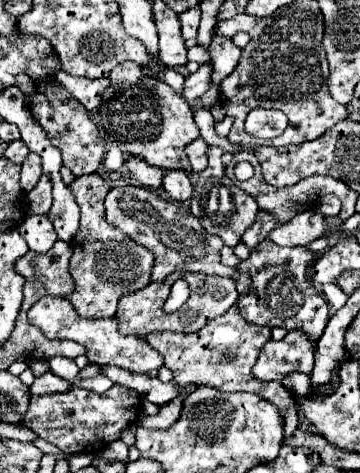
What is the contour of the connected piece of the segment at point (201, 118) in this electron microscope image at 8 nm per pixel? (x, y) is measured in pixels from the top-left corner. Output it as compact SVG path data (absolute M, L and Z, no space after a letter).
M196 108L196 110L194 110L194 122L196 122L198 128L200 128L200 136L202 136L208 144L222 146L224 152L232 152L232 154L238 150L236 144L228 142L226 138L216 136L216 132L214 132L214 118L212 118L210 110L206 110L206 108Z

